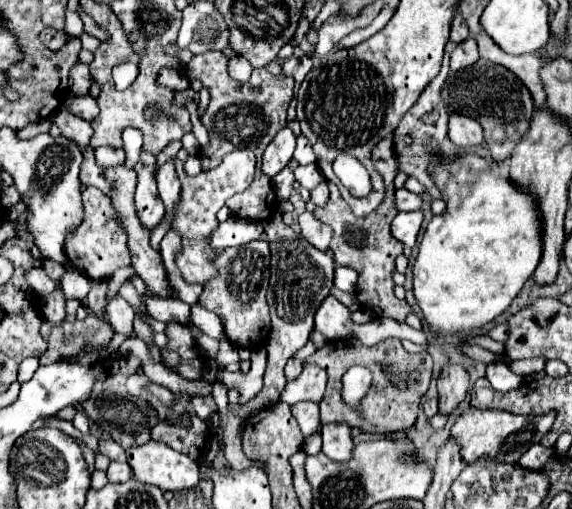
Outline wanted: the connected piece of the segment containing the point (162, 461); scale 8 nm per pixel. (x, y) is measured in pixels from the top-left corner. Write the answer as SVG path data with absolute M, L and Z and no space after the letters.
M148 441L138 447L128 447L126 449L126 459L128 465L132 467L134 479L138 479L144 485L156 485L160 491L182 491L182 489L192 489L198 485L198 463L190 459L188 455L182 455L174 451L172 447L166 447L164 443L158 441Z

